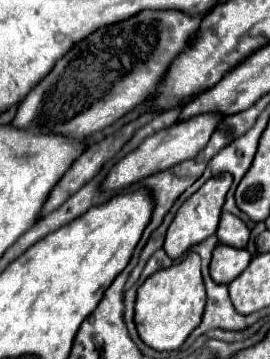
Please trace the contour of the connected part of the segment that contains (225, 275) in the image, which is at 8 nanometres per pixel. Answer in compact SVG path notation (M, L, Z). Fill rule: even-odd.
M219 243L213 251L211 259L211 277L217 283L231 283L251 261L251 255L247 249L235 249L229 245Z

